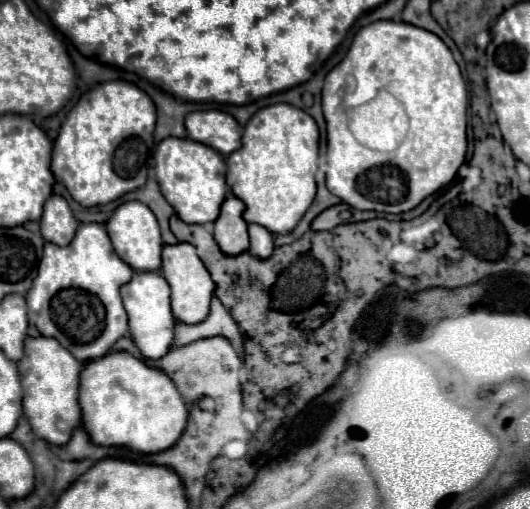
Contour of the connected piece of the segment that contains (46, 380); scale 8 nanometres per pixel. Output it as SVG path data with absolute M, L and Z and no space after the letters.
M28 338L24 358L18 362L18 374L24 390L24 416L32 432L48 444L66 446L74 428L80 424L82 410L78 406L78 374L82 364L56 338Z

